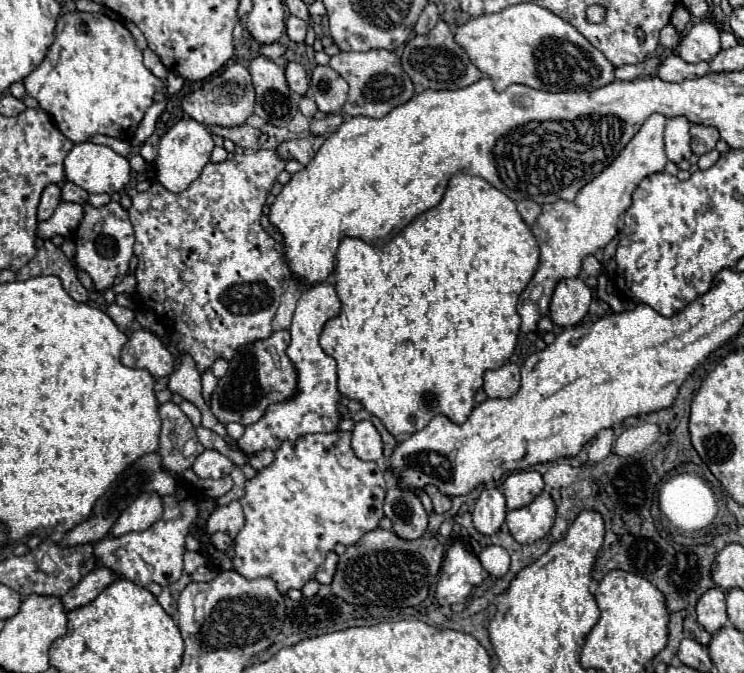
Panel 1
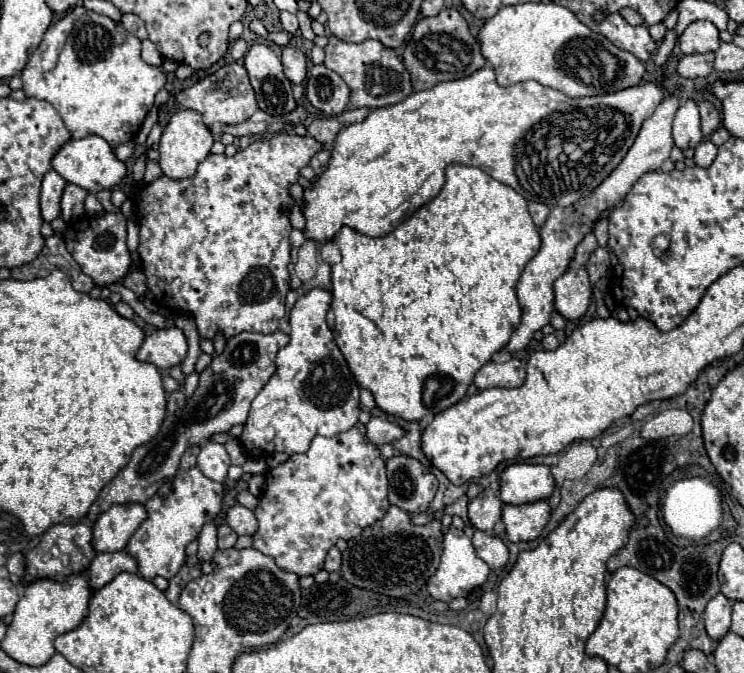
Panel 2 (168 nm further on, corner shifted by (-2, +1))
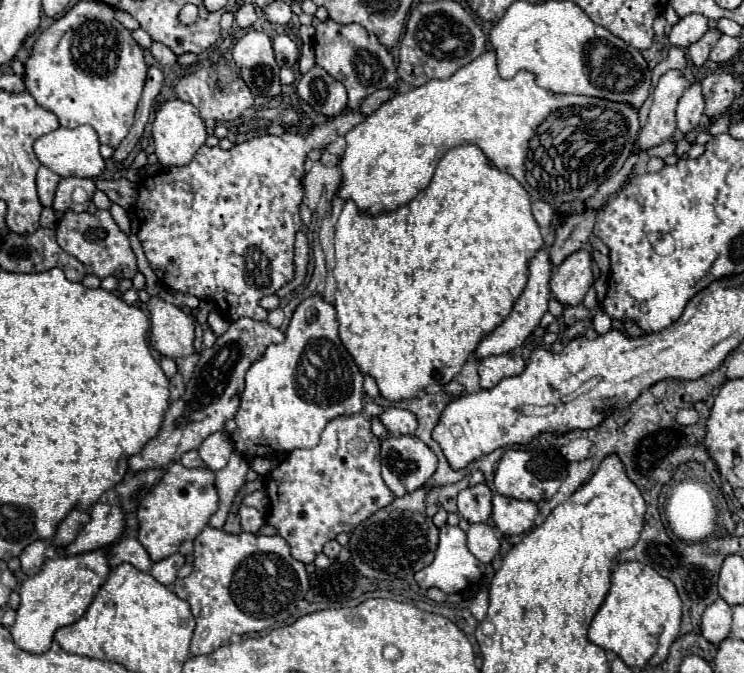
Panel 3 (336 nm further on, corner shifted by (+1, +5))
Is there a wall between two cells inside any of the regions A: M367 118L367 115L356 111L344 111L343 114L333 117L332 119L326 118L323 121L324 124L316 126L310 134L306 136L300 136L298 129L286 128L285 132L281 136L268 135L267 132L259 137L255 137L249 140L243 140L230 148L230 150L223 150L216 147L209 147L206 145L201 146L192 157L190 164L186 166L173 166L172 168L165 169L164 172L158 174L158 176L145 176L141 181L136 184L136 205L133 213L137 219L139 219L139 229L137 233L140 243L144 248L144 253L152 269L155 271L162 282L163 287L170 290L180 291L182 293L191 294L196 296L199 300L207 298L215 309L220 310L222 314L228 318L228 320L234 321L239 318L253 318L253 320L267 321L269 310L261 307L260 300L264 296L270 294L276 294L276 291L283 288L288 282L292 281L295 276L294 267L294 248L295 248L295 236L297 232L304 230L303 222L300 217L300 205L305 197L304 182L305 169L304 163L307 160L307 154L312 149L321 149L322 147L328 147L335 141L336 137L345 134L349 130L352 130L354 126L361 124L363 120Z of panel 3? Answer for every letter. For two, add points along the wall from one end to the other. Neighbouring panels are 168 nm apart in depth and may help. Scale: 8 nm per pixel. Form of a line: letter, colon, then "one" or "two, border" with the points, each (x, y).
A: one

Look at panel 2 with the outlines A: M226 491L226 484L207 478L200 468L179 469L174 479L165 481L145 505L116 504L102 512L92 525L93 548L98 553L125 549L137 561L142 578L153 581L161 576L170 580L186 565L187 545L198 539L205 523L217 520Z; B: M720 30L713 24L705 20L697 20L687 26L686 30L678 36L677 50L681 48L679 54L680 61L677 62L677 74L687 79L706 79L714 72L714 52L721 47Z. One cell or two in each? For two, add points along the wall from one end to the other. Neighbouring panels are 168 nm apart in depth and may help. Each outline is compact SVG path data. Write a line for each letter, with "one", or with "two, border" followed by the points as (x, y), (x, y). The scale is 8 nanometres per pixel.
A: two, border (145, 505), (147, 515), (130, 536), (125, 548)
B: two, border (713, 52), (697, 53), (681, 55)

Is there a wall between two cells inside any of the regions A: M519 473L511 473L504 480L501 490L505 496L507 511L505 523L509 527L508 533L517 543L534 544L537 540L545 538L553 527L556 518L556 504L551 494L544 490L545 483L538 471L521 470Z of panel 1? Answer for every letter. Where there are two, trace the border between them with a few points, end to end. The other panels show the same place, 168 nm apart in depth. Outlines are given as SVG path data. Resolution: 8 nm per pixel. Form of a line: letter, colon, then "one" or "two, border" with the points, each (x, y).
A: two, border (543, 489), (528, 504), (513, 509)

